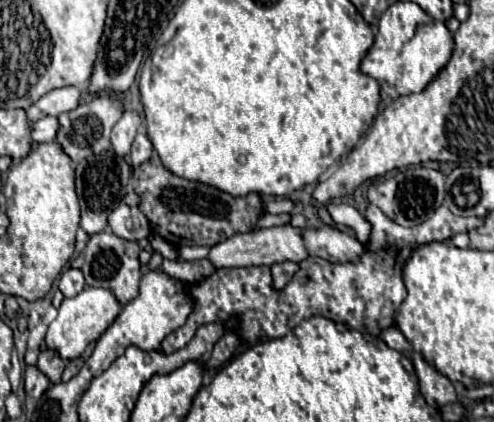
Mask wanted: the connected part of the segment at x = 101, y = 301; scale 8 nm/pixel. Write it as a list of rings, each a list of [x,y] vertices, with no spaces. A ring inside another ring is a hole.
[[[86,286],[74,298],[64,298],[62,300],[62,304],[58,308],[58,316],[48,326],[48,332],[46,332],[46,348],[48,350],[54,350],[64,360],[72,360],[72,358],[78,358],[78,356],[80,358],[88,358],[92,354],[92,348],[94,348],[96,340],[100,338],[100,334],[120,314],[120,308],[122,306],[116,302],[116,298],[112,296],[110,290]]]

